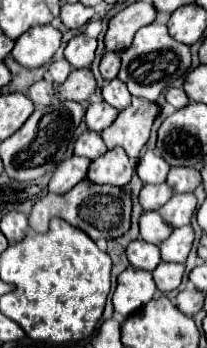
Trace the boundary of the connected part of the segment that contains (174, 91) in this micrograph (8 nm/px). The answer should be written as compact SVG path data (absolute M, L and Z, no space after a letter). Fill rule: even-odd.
M170 87L170 89L166 91L166 101L168 101L174 109L182 109L182 107L186 107L186 105L190 103L190 99L188 99L188 95L184 93L182 87Z

